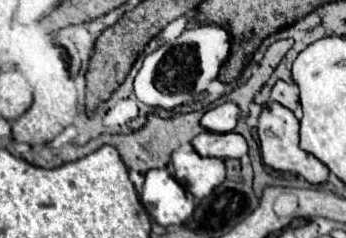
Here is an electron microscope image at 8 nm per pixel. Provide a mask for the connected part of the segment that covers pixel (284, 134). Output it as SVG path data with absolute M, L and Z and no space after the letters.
M268 100L262 106L260 118L258 118L258 138L260 138L262 160L270 168L298 174L298 176L306 178L310 184L324 184L328 180L330 170L316 156L312 156L312 154L308 154L308 152L304 152L300 148L300 144L298 144L298 130L300 130L298 118L288 108L280 106L278 102Z

